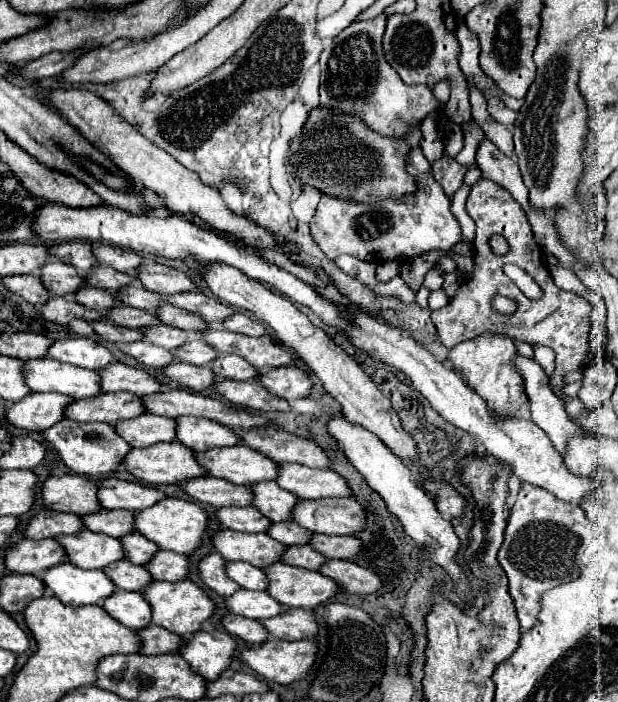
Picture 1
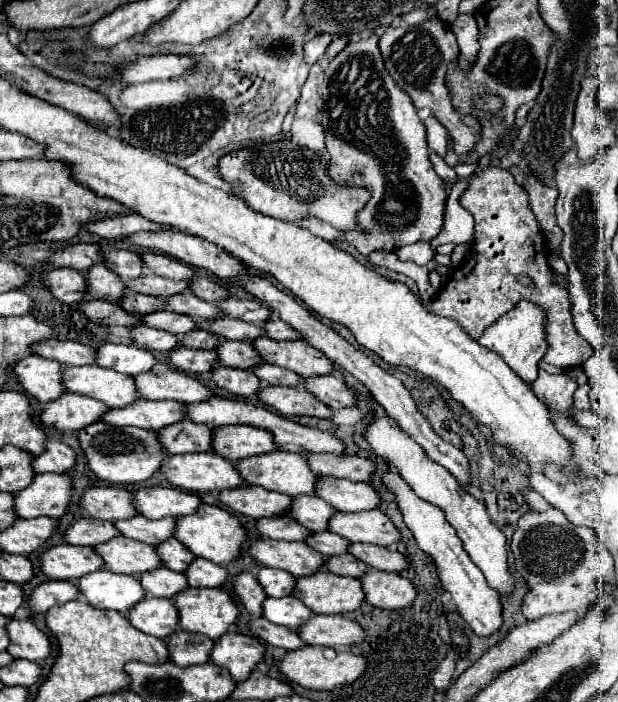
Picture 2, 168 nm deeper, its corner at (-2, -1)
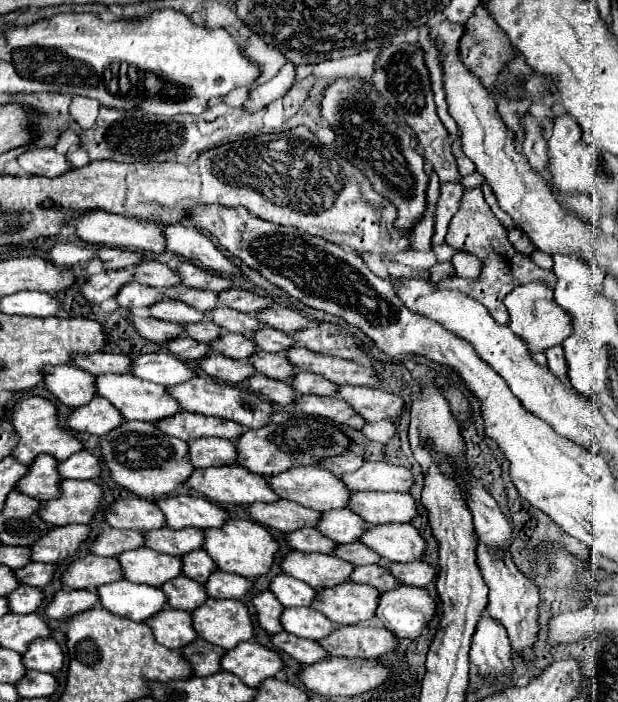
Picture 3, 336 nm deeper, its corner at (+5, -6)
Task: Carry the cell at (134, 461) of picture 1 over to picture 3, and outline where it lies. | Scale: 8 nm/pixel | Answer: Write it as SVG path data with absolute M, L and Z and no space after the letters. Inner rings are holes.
M239 464L197 468L187 478L187 484L211 502L219 504L253 504L275 502L277 494L267 486L265 476L253 474Z

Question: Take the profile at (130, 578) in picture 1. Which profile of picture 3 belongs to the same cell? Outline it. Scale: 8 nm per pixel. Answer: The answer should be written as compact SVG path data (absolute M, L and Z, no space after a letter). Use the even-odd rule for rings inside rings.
M177 576L171 582L165 582L163 586L159 586L165 596L167 596L167 604L175 610L193 610L197 608L203 600L207 600L207 594L203 592L203 586L187 576Z

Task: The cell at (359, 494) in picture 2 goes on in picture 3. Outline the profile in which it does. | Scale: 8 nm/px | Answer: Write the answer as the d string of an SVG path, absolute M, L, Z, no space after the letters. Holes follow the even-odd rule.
M351 492L347 508L369 524L411 522L411 518L417 514L413 498L397 492Z

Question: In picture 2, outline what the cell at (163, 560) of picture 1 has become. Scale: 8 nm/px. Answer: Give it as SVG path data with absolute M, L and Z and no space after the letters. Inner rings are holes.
M194 559L192 565L184 571L190 587L222 587L228 581L228 569L208 559Z

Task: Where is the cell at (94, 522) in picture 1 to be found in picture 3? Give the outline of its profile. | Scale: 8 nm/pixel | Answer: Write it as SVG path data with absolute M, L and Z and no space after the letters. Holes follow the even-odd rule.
M157 528L143 532L143 538L147 548L175 556L183 556L191 550L199 550L203 544L203 532L199 528L181 528L181 530Z

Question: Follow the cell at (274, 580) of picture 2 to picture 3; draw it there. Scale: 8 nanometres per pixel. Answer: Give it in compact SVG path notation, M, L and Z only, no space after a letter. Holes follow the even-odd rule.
M277 574L271 580L269 590L283 606L309 606L315 596L315 590L311 590L309 584L285 574Z

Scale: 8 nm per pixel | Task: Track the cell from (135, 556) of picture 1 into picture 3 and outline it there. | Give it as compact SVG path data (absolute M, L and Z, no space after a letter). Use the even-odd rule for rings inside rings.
M195 550L195 552L189 552L181 558L183 562L183 568L181 572L187 576L187 578L193 578L195 582L203 582L209 572L215 570L215 562L211 558L207 558L207 554L203 550Z

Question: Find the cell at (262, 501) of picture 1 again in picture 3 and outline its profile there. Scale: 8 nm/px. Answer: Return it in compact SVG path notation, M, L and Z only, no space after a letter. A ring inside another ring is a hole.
M341 508L341 510L329 510L319 516L319 532L323 536L335 540L335 542L355 542L359 534L367 528L369 524L363 522L355 512Z

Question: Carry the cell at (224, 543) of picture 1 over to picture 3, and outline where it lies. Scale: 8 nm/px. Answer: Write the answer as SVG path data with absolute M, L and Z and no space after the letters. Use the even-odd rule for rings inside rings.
M291 550L281 560L283 574L303 580L315 590L347 582L351 570L351 564L331 554L305 554L299 550Z

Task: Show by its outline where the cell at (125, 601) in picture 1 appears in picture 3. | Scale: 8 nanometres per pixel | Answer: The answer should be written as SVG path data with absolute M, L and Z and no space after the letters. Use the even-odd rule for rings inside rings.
M163 608L163 612L147 618L145 624L151 628L155 640L167 648L183 648L197 638L191 628L191 616L183 610Z

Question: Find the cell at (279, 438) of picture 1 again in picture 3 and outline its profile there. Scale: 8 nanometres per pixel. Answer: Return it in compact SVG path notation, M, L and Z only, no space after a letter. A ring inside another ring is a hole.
M365 462L359 470L341 474L341 482L349 490L409 492L413 476L403 466L393 466L387 462Z

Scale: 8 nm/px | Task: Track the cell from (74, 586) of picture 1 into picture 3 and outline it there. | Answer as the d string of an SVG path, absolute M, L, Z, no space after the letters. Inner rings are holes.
M129 580L103 584L95 592L99 596L99 604L105 610L129 618L133 622L143 622L165 606L165 594L159 588L135 584Z

